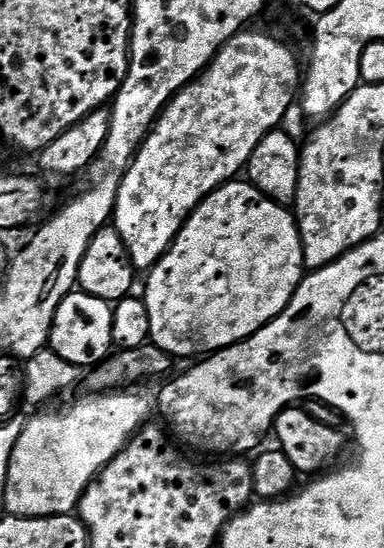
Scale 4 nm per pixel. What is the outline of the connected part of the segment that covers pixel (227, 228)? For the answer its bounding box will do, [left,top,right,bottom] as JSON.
[145,181,305,357]

